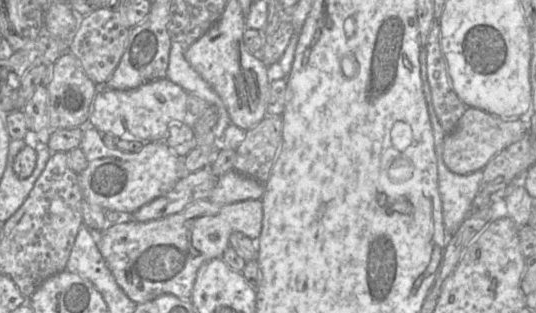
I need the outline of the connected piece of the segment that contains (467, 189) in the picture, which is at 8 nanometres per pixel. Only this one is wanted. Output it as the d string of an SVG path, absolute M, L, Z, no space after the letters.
M418 37L418 44L419 44L419 62L420 62L420 77L422 80L422 91L424 94L424 98L427 105L427 110L429 114L430 123L432 126L432 132L434 137L434 150L437 159L437 171L438 171L438 188L439 193L442 200L442 211L443 211L443 223L446 234L450 237L454 234L454 232L459 228L461 223L465 220L465 218L469 214L469 209L475 198L476 194L480 191L480 184L483 178L483 170L477 170L473 173L466 174L466 175L458 175L451 172L447 166L445 165L442 152L443 152L443 142L446 136L446 133L443 131L437 115L435 113L432 99L431 99L431 90L427 80L427 72L426 72L426 50L421 48L419 43Z

